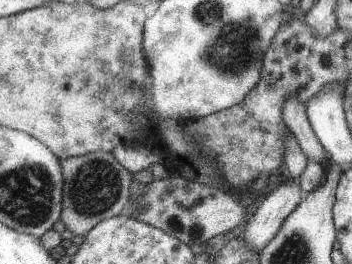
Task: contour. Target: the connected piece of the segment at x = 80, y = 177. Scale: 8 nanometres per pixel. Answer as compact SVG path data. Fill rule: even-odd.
M95 151L78 157L60 159L62 172L62 209L60 220L73 235L84 235L95 224L124 213L130 198L132 174L111 153Z

